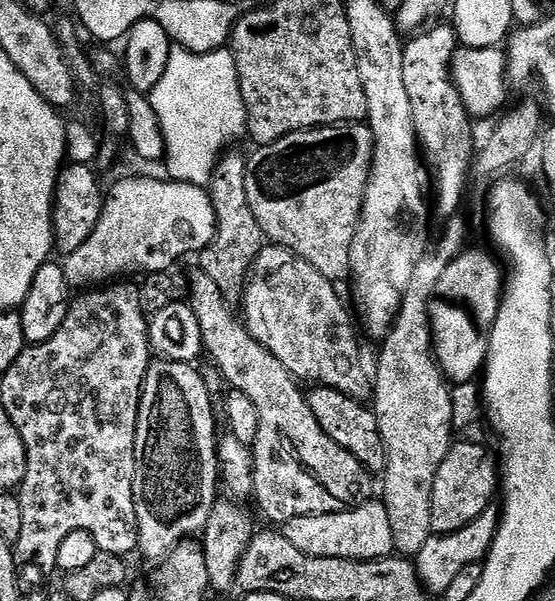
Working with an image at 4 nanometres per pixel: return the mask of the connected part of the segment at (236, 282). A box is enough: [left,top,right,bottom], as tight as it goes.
[198,152,265,303]

